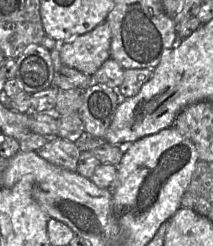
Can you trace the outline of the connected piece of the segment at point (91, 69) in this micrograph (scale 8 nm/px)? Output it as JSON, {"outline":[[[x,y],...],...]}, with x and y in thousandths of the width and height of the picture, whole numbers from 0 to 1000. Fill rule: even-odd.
{"outline":[[[498,81],[423,130],[282,179],[296,264],[423,313],[516,228],[521,122]]]}

